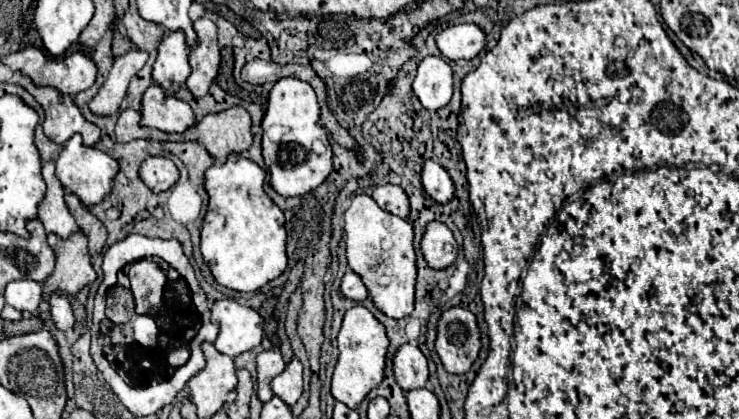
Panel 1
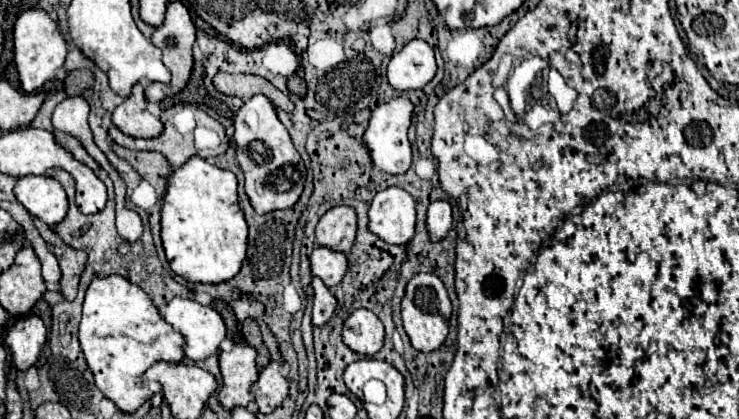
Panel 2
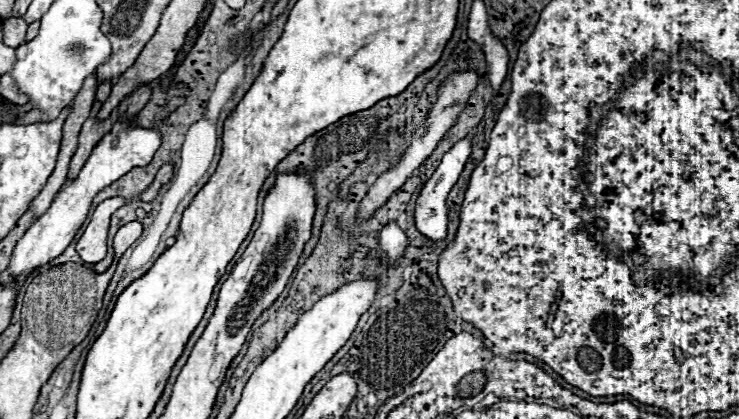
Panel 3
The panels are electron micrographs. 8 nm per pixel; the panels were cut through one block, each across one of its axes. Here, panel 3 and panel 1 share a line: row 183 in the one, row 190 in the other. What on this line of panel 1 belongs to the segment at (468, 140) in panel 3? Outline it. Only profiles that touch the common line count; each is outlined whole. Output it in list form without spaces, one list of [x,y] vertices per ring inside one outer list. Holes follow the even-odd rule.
[[[428,160],[424,164],[422,184],[424,184],[426,192],[430,194],[430,198],[440,204],[446,204],[454,198],[454,192],[456,192],[454,182],[452,182],[450,174],[436,160]]]

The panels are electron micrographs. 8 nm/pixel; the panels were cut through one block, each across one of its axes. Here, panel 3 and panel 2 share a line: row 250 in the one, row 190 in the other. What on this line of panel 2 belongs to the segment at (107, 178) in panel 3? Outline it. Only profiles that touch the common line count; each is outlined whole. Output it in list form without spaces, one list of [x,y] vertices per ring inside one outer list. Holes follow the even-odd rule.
[[[24,176],[14,186],[16,200],[34,216],[54,226],[68,212],[68,196],[60,182],[50,176]]]

